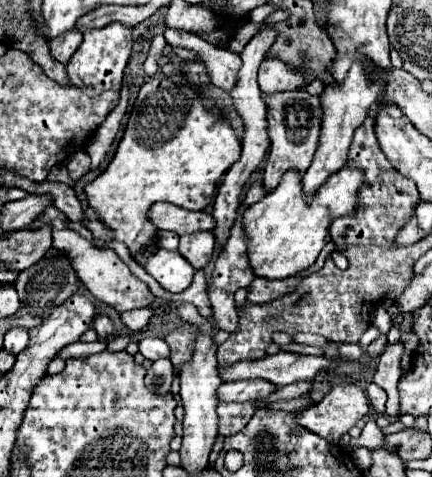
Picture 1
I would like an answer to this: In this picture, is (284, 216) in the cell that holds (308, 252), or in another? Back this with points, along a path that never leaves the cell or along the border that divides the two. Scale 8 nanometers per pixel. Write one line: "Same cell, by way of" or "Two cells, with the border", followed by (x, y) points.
Same cell, by way of (294, 236)

